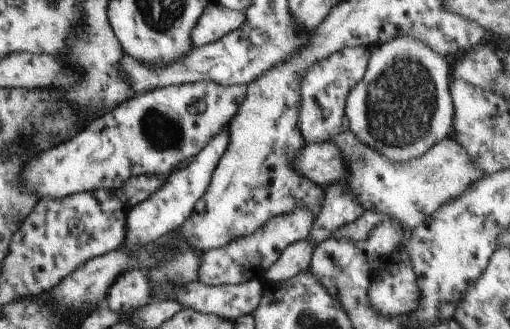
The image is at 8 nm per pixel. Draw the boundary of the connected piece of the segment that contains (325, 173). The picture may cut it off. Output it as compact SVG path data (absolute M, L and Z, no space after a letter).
M304 143L291 161L295 173L324 189L345 175L345 163L339 149L331 143Z

